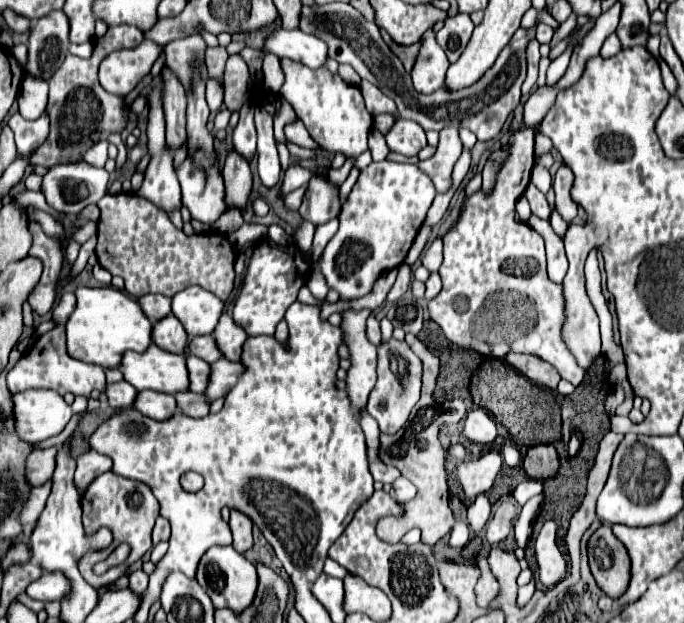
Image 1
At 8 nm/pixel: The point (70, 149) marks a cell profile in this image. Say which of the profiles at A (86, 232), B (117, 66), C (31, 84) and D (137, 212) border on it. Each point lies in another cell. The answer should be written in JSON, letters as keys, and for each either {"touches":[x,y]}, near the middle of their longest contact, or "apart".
{"A":"apart","B":{"touches":[104,58]},"C":{"touches":[48,95]},"D":"apart"}

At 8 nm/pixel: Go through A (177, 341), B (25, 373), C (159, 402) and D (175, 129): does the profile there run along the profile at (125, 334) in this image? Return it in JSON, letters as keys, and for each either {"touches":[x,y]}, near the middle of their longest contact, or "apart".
{"A":{"touches":[152,334]},"B":{"touches":[66,338]},"C":"apart","D":"apart"}

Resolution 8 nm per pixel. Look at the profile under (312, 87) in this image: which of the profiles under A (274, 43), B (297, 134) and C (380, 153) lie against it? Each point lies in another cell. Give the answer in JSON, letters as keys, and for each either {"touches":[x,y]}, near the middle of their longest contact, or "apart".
{"A":{"touches":[304,64]},"B":{"touches":[307,131]},"C":{"touches":[368,138]}}

